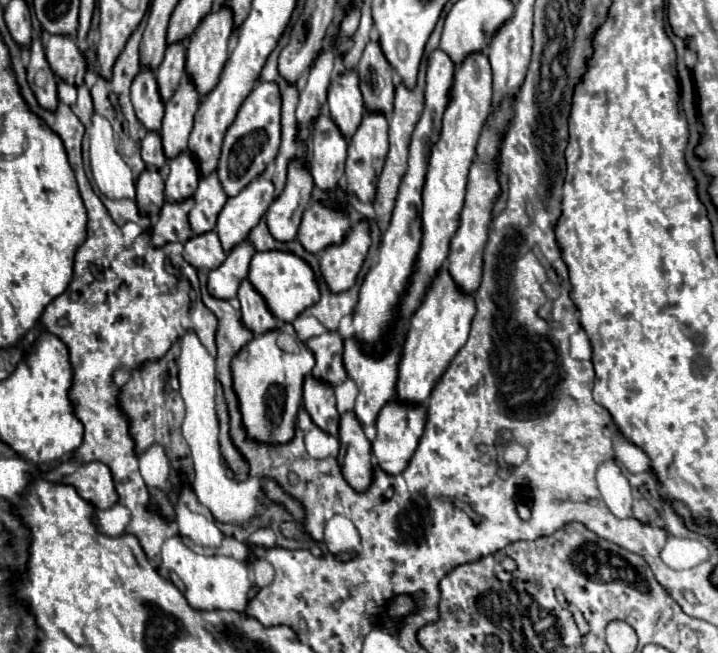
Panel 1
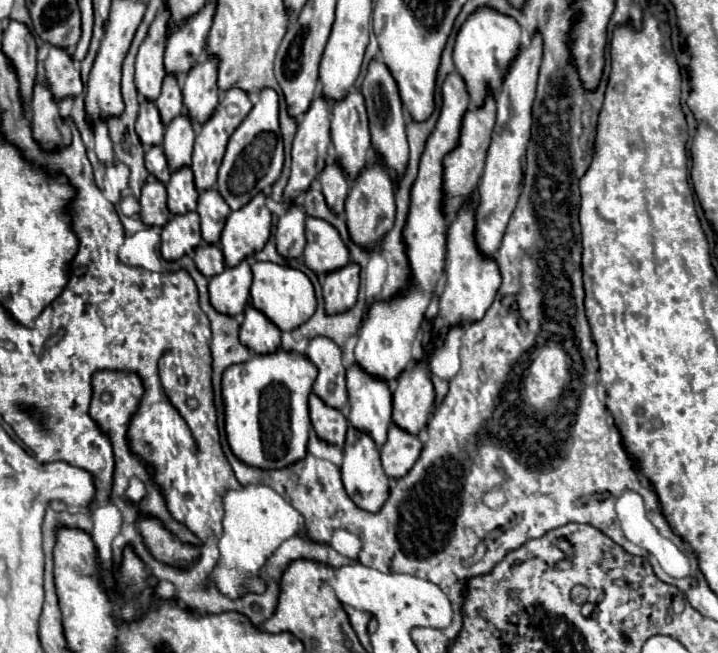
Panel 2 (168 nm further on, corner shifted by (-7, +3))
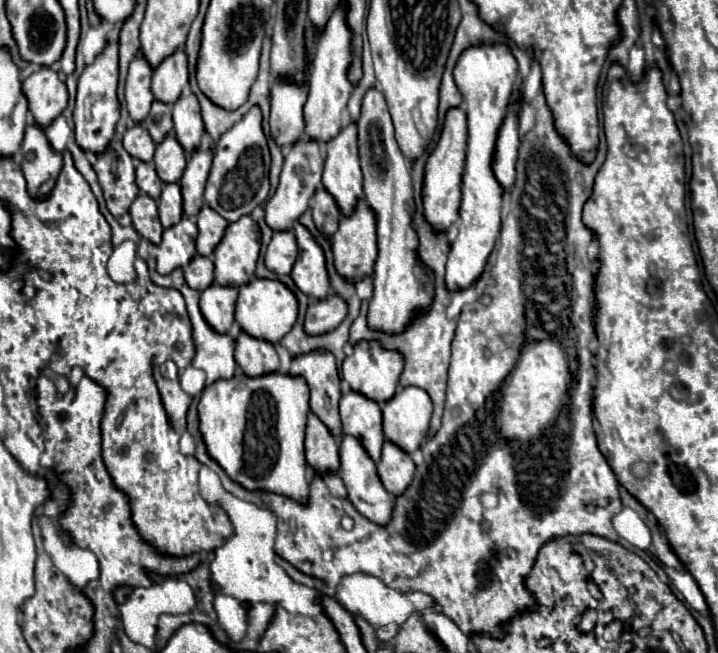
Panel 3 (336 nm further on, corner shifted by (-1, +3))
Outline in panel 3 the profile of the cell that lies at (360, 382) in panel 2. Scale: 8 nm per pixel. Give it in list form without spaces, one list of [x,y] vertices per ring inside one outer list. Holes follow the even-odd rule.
[[[347,391],[341,401],[341,425],[343,433],[353,435],[361,441],[373,461],[379,461],[381,445],[383,445],[383,427],[381,427],[381,409],[379,403],[355,393]]]

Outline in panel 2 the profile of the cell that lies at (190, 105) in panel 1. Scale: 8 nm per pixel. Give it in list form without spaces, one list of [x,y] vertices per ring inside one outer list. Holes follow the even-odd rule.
[[[183,113],[175,117],[167,129],[165,129],[165,141],[163,141],[163,151],[165,157],[169,159],[169,167],[177,171],[177,167],[189,167],[191,165],[191,153],[193,153],[193,123],[189,117]]]

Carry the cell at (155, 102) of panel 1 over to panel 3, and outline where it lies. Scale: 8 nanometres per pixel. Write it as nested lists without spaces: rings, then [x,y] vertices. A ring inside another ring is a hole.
[[[137,123],[133,127],[129,127],[123,135],[123,145],[129,151],[131,157],[137,157],[141,161],[151,161],[153,153],[155,153],[155,143],[149,135],[149,131]]]

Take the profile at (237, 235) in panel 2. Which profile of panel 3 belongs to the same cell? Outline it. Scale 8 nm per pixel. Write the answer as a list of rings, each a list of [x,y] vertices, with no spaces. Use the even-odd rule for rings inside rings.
[[[251,215],[229,223],[221,243],[213,251],[215,283],[235,283],[235,287],[247,283],[255,273],[259,245],[261,229]]]

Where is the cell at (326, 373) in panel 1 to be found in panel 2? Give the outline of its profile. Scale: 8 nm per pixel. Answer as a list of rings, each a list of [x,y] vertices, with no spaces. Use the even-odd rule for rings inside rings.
[[[315,337],[309,341],[305,355],[309,355],[309,359],[313,359],[313,365],[317,367],[313,393],[325,405],[341,411],[347,403],[345,367],[341,361],[341,349],[327,337]]]

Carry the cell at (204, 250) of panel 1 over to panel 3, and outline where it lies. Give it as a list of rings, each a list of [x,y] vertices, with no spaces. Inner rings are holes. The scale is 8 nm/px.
[[[195,255],[185,267],[185,281],[191,289],[203,291],[203,287],[209,287],[213,283],[213,261],[203,255]]]

